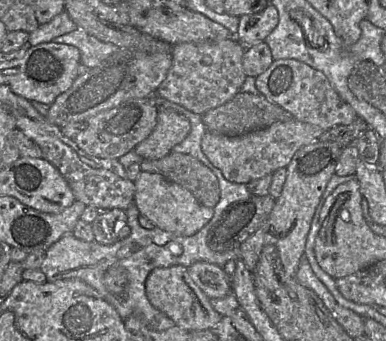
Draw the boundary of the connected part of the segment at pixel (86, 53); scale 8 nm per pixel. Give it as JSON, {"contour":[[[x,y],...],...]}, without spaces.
{"contour":[[[78,28],[68,34],[56,37],[52,42],[76,47],[80,51],[81,65],[88,68],[98,66],[105,59],[120,49],[112,43],[100,41],[81,28]]]}

